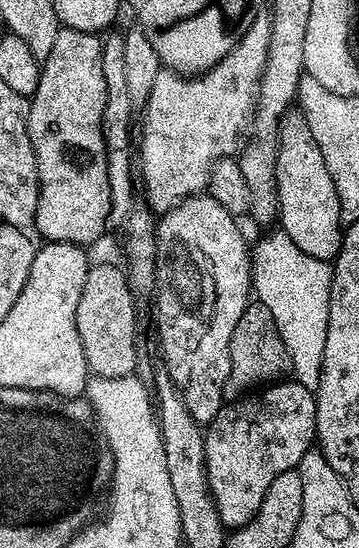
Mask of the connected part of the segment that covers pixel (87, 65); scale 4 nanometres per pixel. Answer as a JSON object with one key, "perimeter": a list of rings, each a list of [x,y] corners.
{"perimeter":[[[69,26],[63,27],[58,32],[58,40],[54,40],[54,48],[50,48],[50,56],[42,60],[38,88],[32,93],[28,104],[28,135],[30,144],[34,148],[38,180],[40,181],[40,195],[36,209],[36,227],[41,239],[49,242],[73,242],[76,246],[91,247],[91,242],[96,242],[103,236],[104,230],[109,229],[108,217],[110,216],[110,180],[106,176],[106,144],[102,132],[102,112],[106,108],[106,80],[102,77],[102,38],[100,34],[78,32]]]}

